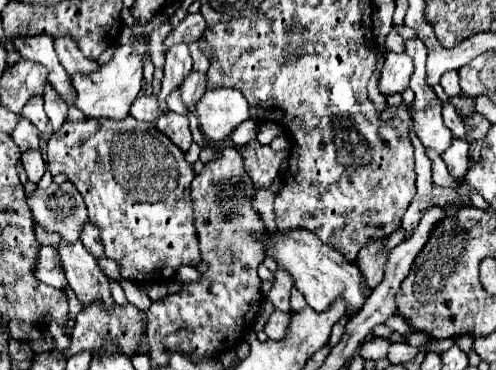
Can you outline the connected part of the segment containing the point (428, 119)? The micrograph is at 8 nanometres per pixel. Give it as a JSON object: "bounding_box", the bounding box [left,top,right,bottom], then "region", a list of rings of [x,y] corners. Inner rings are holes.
{"bounding_box":[405,38,453,154],"region":[[[409,38],[405,40],[405,52],[413,58],[415,62],[415,72],[411,76],[411,88],[415,92],[413,100],[413,120],[415,120],[415,134],[423,142],[425,148],[433,148],[435,152],[443,154],[453,140],[451,130],[445,126],[443,116],[441,116],[441,102],[437,94],[433,92],[431,86],[425,82],[425,58],[427,58],[427,48],[421,40]]]}

